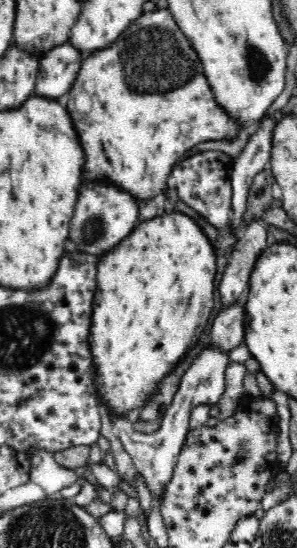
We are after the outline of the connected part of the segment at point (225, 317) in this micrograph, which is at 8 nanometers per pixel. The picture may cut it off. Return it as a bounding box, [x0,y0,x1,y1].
[207,306,244,356]

